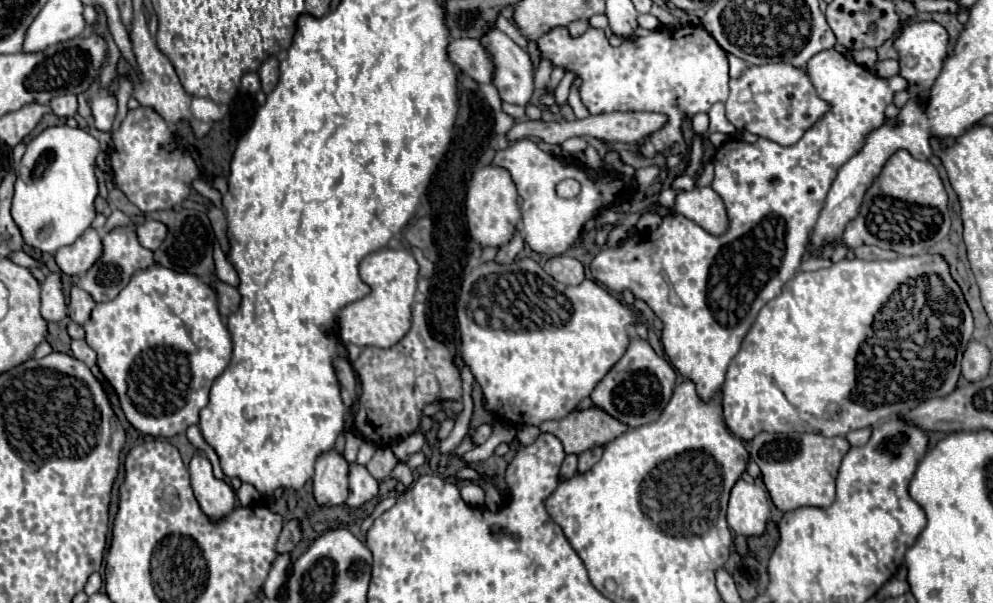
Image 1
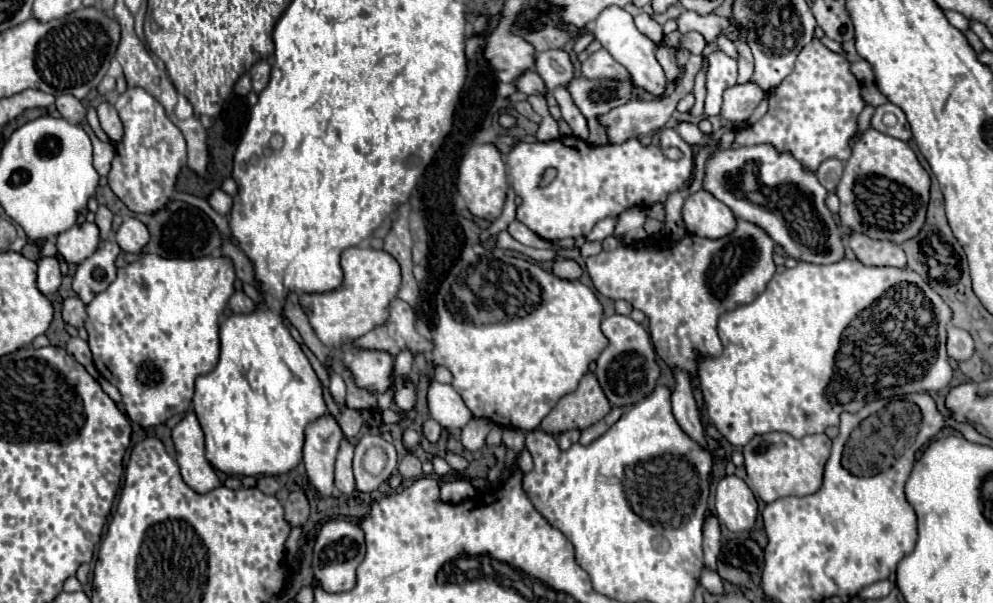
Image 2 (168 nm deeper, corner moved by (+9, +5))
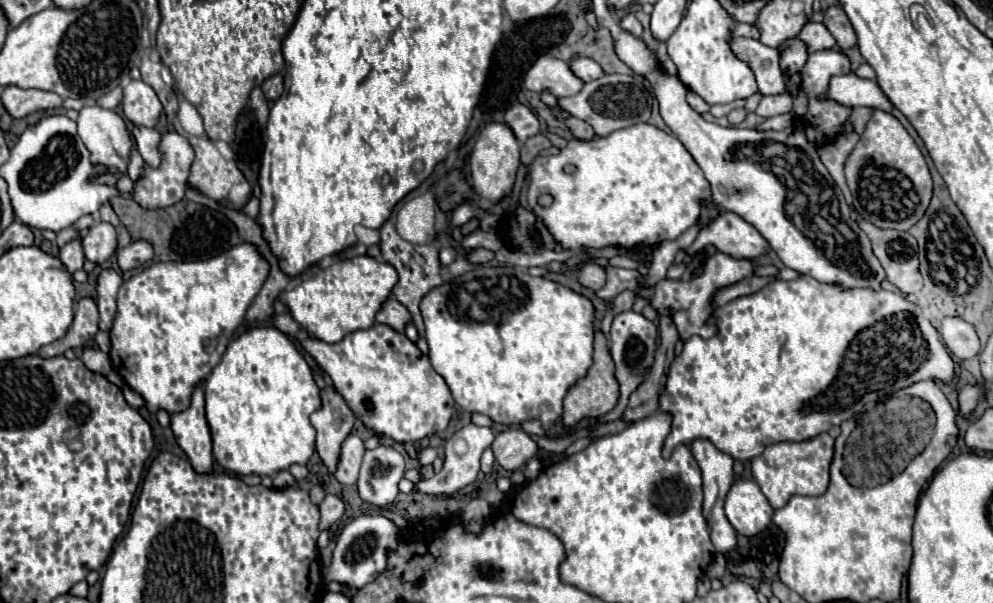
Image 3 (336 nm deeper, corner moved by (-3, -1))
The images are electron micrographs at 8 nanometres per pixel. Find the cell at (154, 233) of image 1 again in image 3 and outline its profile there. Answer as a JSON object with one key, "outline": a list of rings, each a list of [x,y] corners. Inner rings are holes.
{"outline":[[[145,239],[133,241],[133,243],[129,243],[127,247],[119,249],[119,253],[117,253],[119,267],[121,267],[123,271],[135,269],[135,267],[147,263],[151,257],[153,257],[153,247],[151,247],[151,243],[145,241]]]}

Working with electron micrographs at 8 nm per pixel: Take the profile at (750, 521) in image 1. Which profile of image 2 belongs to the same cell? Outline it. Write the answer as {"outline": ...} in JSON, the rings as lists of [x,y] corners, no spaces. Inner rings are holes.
{"outline":[[[725,475],[717,483],[715,513],[729,531],[745,531],[755,525],[757,499],[743,479],[737,475]]]}

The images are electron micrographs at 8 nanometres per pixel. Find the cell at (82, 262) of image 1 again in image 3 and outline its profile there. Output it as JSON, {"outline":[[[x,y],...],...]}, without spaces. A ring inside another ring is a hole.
{"outline":[[[99,223],[93,225],[87,235],[83,237],[83,251],[85,251],[85,259],[91,263],[105,263],[117,247],[117,233],[115,227],[109,223]]]}

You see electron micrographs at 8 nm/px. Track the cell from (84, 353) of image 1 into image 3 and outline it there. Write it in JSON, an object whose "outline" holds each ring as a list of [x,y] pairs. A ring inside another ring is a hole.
{"outline":[[[85,347],[83,351],[83,363],[87,365],[87,369],[101,373],[101,375],[109,375],[111,373],[111,361],[109,355],[103,353],[101,349],[93,349],[93,347]]]}

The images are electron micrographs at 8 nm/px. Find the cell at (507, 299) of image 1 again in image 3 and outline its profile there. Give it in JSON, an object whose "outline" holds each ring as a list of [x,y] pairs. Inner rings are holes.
{"outline":[[[485,263],[485,265],[477,265],[475,269],[455,277],[451,283],[439,285],[433,291],[429,291],[429,295],[423,297],[421,301],[421,313],[425,319],[425,329],[427,329],[427,343],[429,343],[429,361],[433,365],[433,369],[445,379],[445,383],[449,385],[455,403],[467,411],[467,413],[483,413],[487,417],[491,417],[493,423],[497,425],[523,425],[525,421],[531,419],[539,419],[543,429],[547,431],[549,427],[555,425],[555,421],[561,417],[561,403],[567,395],[567,391],[587,375],[589,367],[593,365],[593,341],[595,341],[595,307],[593,303],[581,295],[575,293],[551,279],[545,277],[531,277],[527,273],[527,269],[521,267],[513,267],[513,265],[501,265],[501,263]]]}

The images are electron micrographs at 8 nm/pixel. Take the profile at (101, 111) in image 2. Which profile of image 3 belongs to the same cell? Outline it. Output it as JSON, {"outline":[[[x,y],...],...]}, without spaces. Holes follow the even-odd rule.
{"outline":[[[133,127],[131,131],[135,145],[141,153],[141,157],[145,159],[145,163],[149,163],[151,167],[157,167],[161,161],[161,155],[157,151],[157,143],[159,143],[159,131],[157,129],[147,129],[147,127]]]}

